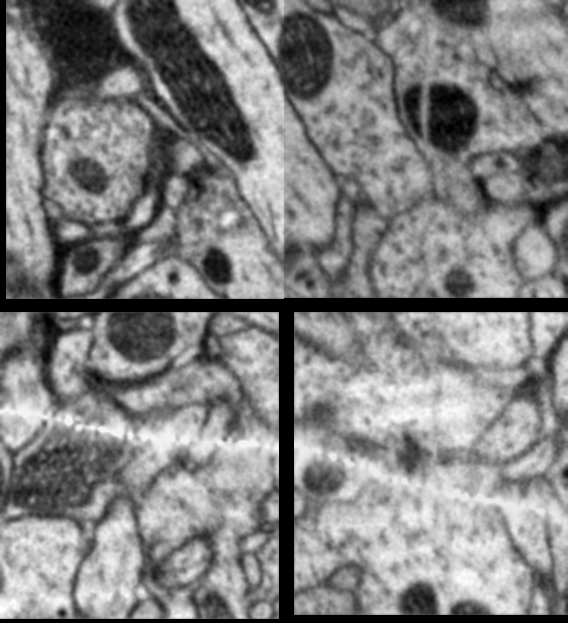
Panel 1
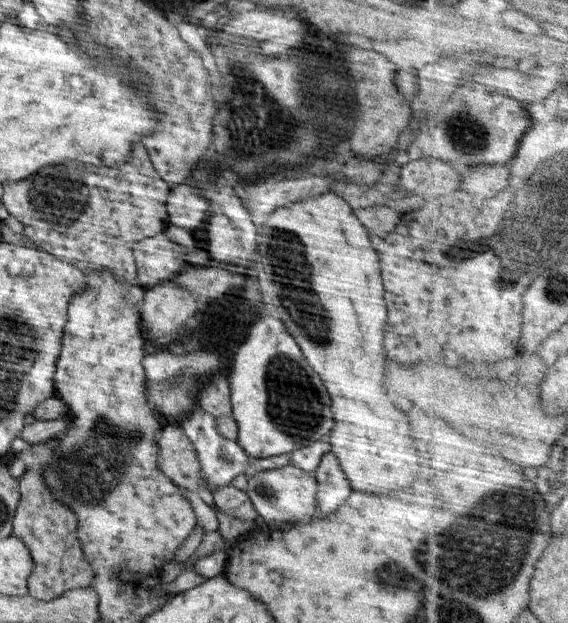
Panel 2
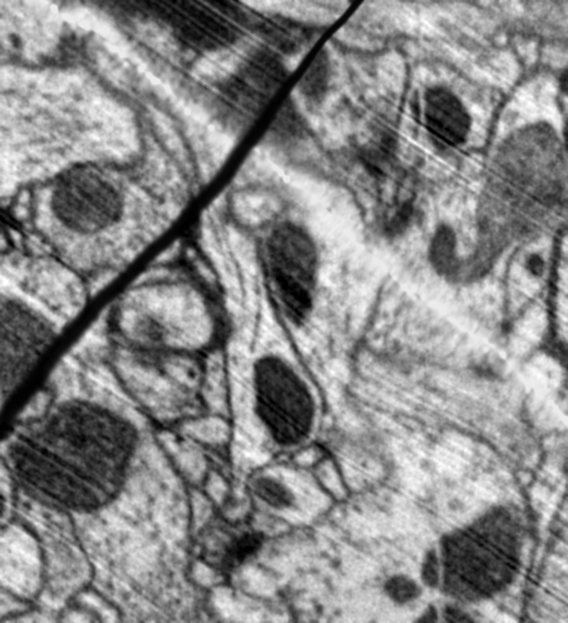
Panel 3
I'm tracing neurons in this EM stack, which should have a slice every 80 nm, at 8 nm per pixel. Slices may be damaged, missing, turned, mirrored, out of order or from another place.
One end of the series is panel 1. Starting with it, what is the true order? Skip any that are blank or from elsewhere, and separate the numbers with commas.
1, 3, 2

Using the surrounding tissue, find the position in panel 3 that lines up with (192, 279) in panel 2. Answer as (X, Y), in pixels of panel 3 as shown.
(187, 275)

